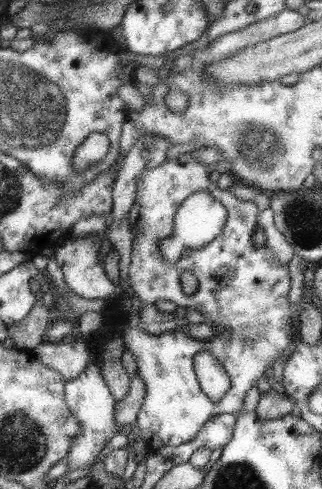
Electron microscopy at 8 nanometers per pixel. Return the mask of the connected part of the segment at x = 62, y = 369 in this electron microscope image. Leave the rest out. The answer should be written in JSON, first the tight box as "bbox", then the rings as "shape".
{"bbox":[32,339,92,381],"shape":[[[85,339],[65,340],[61,343],[45,342],[32,351],[44,366],[61,374],[65,381],[76,378],[86,368],[92,356],[91,346]]]}

